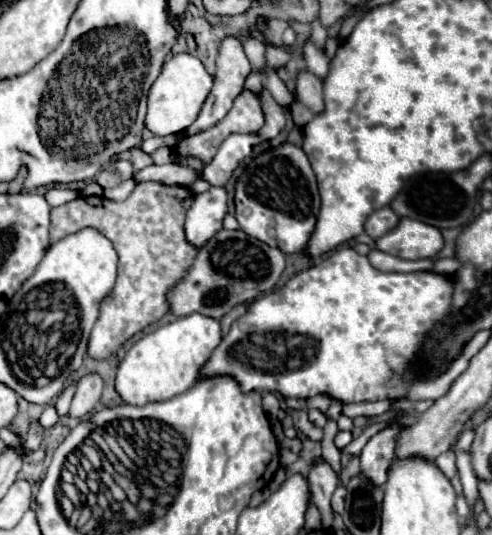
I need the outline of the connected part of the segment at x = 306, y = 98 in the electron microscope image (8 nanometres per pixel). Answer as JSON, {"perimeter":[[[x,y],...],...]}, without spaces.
{"perimeter":[[[302,70],[296,74],[296,100],[300,100],[312,112],[322,112],[324,108],[322,94],[324,94],[322,78],[318,78],[308,70]]]}

